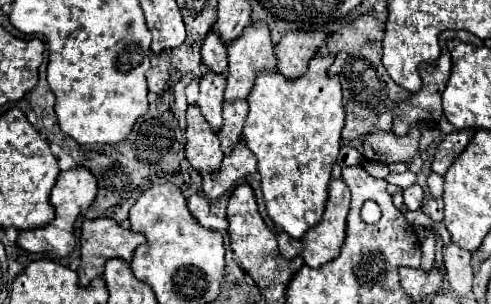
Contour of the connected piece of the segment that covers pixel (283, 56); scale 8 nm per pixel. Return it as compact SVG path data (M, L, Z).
M321 29L288 30L276 44L278 70L290 80L302 76L308 68L308 62L316 56L318 48L326 42L327 37L328 32Z

